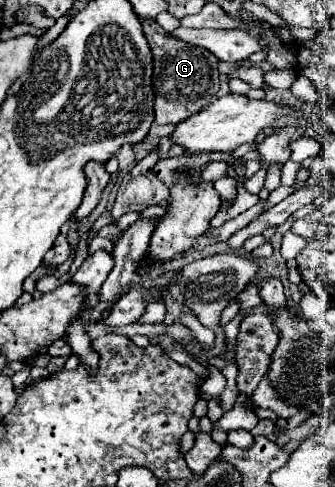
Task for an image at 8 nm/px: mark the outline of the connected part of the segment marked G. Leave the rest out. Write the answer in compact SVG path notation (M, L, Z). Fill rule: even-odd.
M141 19L143 33L151 45L155 71L153 71L153 89L155 89L155 121L159 125L177 125L179 121L195 115L203 107L215 101L219 91L219 71L217 57L209 51L173 39L161 25L153 19Z

